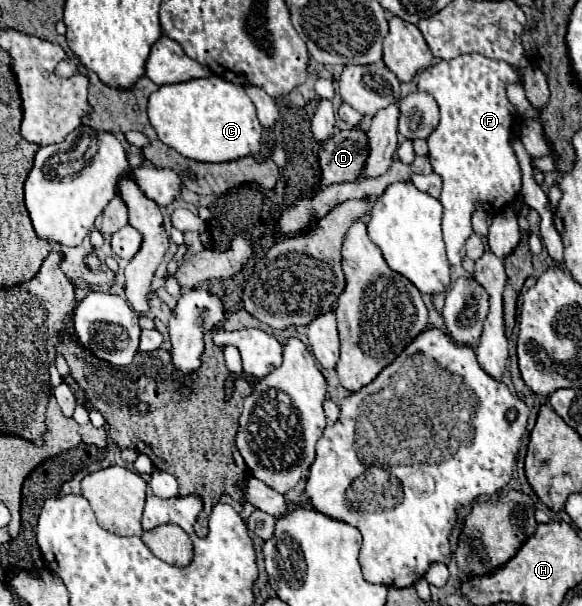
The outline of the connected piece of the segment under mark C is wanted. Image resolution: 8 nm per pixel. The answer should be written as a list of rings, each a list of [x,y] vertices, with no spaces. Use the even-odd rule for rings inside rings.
[[[222,77],[162,85],[150,95],[147,115],[162,143],[194,161],[224,163],[260,151],[262,127],[254,103],[242,85],[234,85]]]

